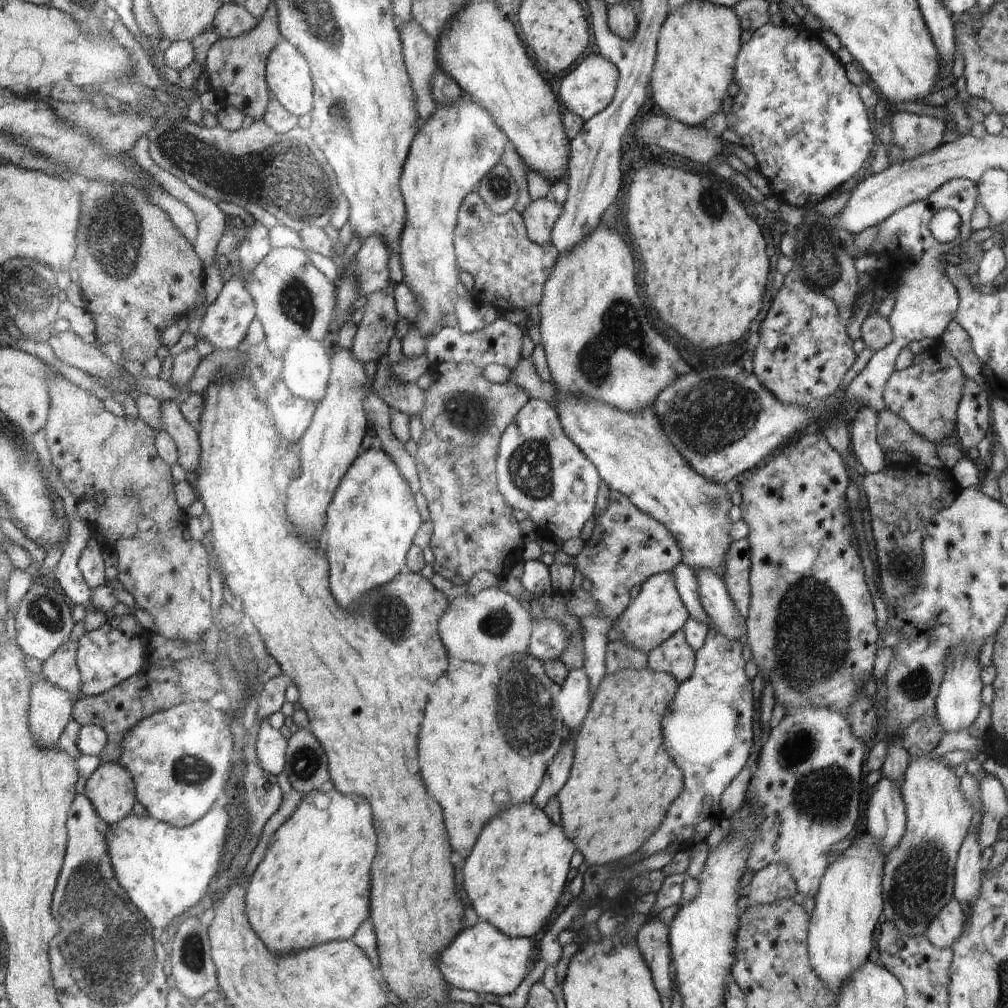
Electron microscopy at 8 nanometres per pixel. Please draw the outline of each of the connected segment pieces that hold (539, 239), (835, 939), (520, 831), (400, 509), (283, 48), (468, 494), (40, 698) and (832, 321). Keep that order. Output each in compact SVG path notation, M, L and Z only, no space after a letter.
M542 197L531 201L521 214L528 238L540 246L551 242L553 224L562 212L562 205L552 198Z
M865 831L844 852L832 858L814 896L815 907L807 930L809 961L818 978L835 996L843 982L856 967L863 965L872 950L874 926L883 912L884 865L883 844Z
M532 801L512 805L496 814L496 818L484 826L484 834L480 834L480 842L476 842L476 850L472 850L470 858L465 858L462 870L464 890L479 920L492 923L512 938L535 936L556 908L574 852L574 842L570 842L560 825L552 822L546 812Z
M378 444L359 454L356 466L348 470L348 478L340 482L340 490L336 490L336 502L332 502L332 508L327 510L322 550L328 550L326 556L332 566L332 590L336 590L336 598L340 598L344 606L350 608L360 598L360 594L374 586L384 586L402 571L404 558L407 558L415 534L422 524L410 487L393 456Z
M282 39L267 58L267 83L275 96L297 117L310 114L313 107L313 82L307 60L298 49Z
M452 361L438 363L436 376L423 393L424 408L419 414L423 431L414 457L421 482L419 491L426 498L433 524L433 535L429 542L435 556L433 572L463 587L481 570L503 578L521 560L526 536L512 515L514 508L506 502L499 489L499 445L507 426L530 400L530 395L510 380L502 384L488 382L474 363Z
M46 680L35 682L31 692L29 725L37 748L54 749L64 726L70 724L72 702L68 691Z
M796 269L789 271L760 323L752 373L782 404L808 407L814 401L822 403L824 398L839 392L844 374L856 360L857 354L852 349L853 340L846 332L847 322L829 296L810 290L800 280Z

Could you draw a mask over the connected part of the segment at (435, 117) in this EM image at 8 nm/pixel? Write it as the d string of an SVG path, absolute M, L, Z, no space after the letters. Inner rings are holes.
M466 93L447 105L436 105L435 112L424 121L423 128L412 142L412 152L408 154L408 166L404 166L404 174L400 180L403 190L403 201L406 203L407 222L401 235L401 241L395 250L400 255L403 282L416 293L421 300L423 311L419 314L416 328L420 329L426 337L438 332L440 320L447 312L453 312L455 303L451 294L454 286L458 284L458 268L454 256L455 229L458 226L458 214L467 198L467 194L476 192L483 178L499 164L504 144L508 142L507 134L498 126L491 112L475 98Z

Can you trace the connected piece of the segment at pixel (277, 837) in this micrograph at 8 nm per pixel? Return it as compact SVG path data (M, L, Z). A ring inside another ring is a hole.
M334 788L306 793L288 820L276 829L273 842L246 885L245 910L249 922L260 930L259 937L264 938L266 946L280 952L351 939L356 929L371 916L368 894L374 856L376 832L372 826L372 810L362 796L344 796Z

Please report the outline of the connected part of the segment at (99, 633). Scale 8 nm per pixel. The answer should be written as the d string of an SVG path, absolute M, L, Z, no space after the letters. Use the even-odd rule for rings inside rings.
M104 623L100 628L86 631L77 642L76 662L81 674L82 696L99 695L132 675L138 674L147 662L147 645L140 636L126 636L122 630Z

